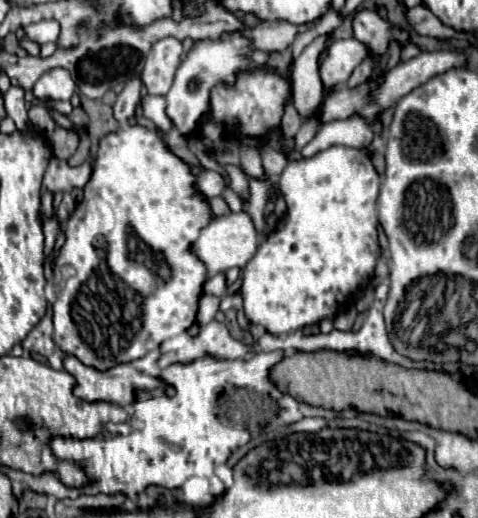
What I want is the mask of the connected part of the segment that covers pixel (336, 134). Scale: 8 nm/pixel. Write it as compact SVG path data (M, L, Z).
M353 116L349 120L333 120L321 126L317 136L301 150L301 156L309 158L335 144L349 148L367 148L371 140L373 140L373 130L363 118Z

